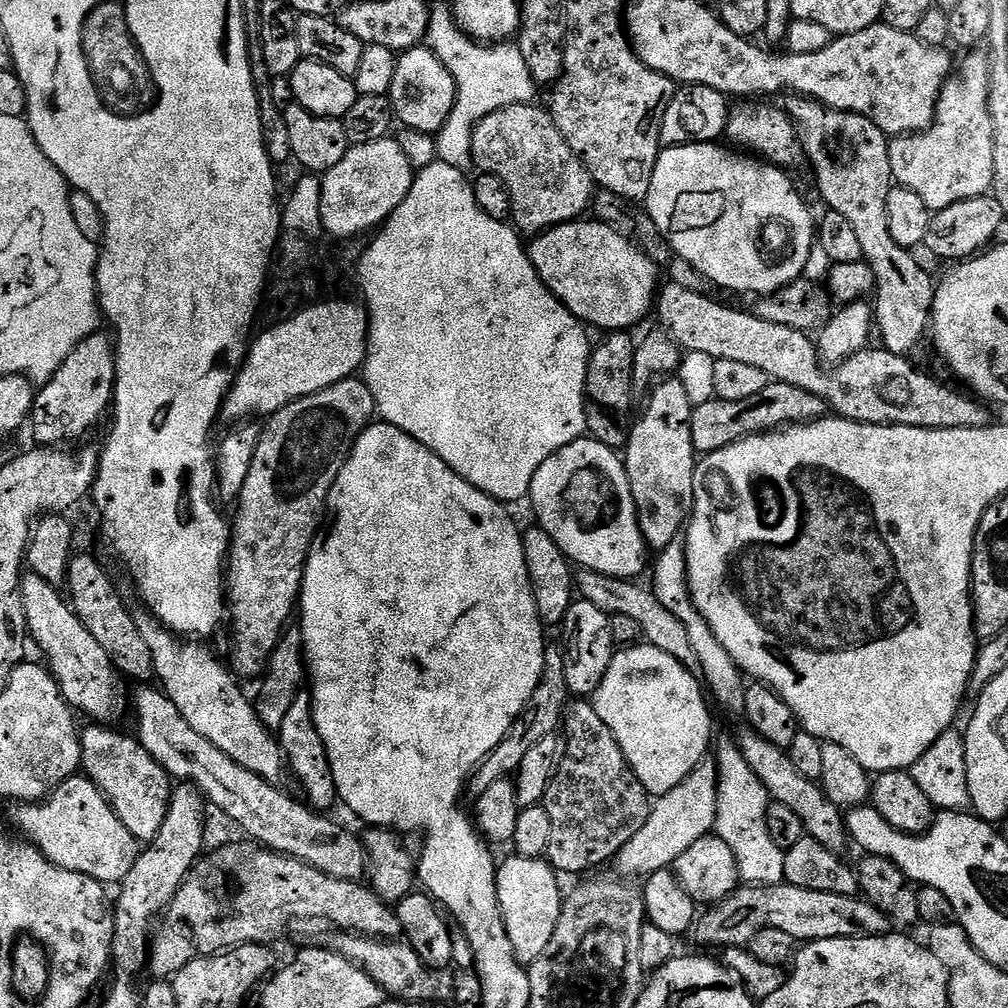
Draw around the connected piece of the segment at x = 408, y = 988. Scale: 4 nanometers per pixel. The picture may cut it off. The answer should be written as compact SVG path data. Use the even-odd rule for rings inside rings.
M343 930L335 933L337 936L330 941L333 952L342 954L350 962L354 962L378 986L382 986L389 997L397 996L408 1004L424 1004L436 996L436 980L433 969L427 968L420 961L418 954L406 942L389 942L377 940L371 936L362 936L358 932L346 932Z

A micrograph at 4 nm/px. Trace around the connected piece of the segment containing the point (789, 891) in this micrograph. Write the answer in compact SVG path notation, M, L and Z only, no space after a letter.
M790 883L761 884L759 886L740 886L731 892L725 900L711 905L707 910L697 915L692 926L691 939L696 939L704 948L742 948L747 946L750 938L758 934L758 930L782 930L790 934L798 942L811 942L814 940L829 940L830 938L850 938L851 936L886 936L893 931L893 921L888 919L882 910L875 908L869 900L859 895L843 896L842 894L826 894L822 890L802 890L802 886Z

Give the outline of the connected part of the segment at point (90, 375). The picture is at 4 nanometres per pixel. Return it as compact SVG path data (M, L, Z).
M97 330L93 336L88 336L62 362L54 374L35 393L32 401L32 415L30 417L30 428L32 424L32 436L36 439L35 443L40 446L68 446L71 440L80 440L100 419L109 411L110 405L114 400L116 390L116 349L111 335L103 336L103 331Z

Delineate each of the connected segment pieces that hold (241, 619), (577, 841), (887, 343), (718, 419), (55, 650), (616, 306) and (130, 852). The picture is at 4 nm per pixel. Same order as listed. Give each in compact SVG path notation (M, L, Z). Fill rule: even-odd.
M353 378L287 404L282 410L272 413L263 425L250 464L250 475L235 505L236 521L233 519L230 524L230 587L226 592L226 604L230 609L230 620L232 616L230 668L237 677L259 677L267 669L272 651L289 623L287 620L291 616L293 619L294 609L300 599L300 588L304 584L304 565L308 563L309 555L317 543L320 515L326 512L334 482L348 461L356 439L368 429L376 415L376 403L367 384L363 379Z
M580 698L569 703L562 721L562 733L568 739L564 748L564 761L560 769L551 777L547 785L542 806L546 814L550 814L552 841L546 853L546 859L557 873L584 872L587 868L596 868L599 864L611 861L646 826L646 818L650 818L653 801L650 793L638 782L634 770L622 754L622 746L614 738L610 726L598 718L596 708L587 699Z
M795 94L787 97L786 111L796 128L800 139L800 152L812 163L812 176L816 179L816 188L820 191L822 199L828 203L827 207L833 212L842 214L847 218L850 226L854 226L858 242L862 246L864 263L870 266L870 270L876 279L874 289L874 324L881 336L883 347L899 356L908 356L908 332L920 332L929 327L932 318L932 303L936 297L936 284L932 276L915 260L913 253L907 248L898 246L890 234L890 222L886 214L886 198L888 192L894 187L892 179L892 167L890 166L890 154L888 153L889 137L870 118L859 116L853 112L843 112L828 108L811 100L809 96Z
M769 382L762 394L754 394L754 398L746 398L742 402L726 402L709 398L695 405L692 409L692 441L697 453L717 452L747 436L761 436L764 432L783 430L794 424L812 424L815 420L825 419L829 415L828 403L818 394L810 394L810 390L802 390L798 386L790 386L779 382Z
M33 579L31 583L25 583L22 588L24 616L28 620L27 631L31 639L33 636L40 643L46 667L60 685L60 693L68 707L73 710L81 708L92 719L89 721L97 725L115 725L115 720L122 719L124 711L127 708L129 711L130 708L130 692L129 689L124 689L125 677L116 671L110 654L102 650L98 638L94 638L94 634L90 634L90 630L82 626L82 622L72 611L71 603L63 595L60 597L56 593L59 591L45 580Z
M595 218L560 224L533 240L536 241L530 244L530 255L534 270L544 285L585 325L609 333L623 332L646 319L648 312L650 316L661 273L635 241Z
M77 774L62 781L43 802L20 802L13 808L16 809L12 820L17 830L25 832L32 847L54 866L93 876L112 886L119 885L130 874L130 866L134 866L138 855L138 841L87 776Z

